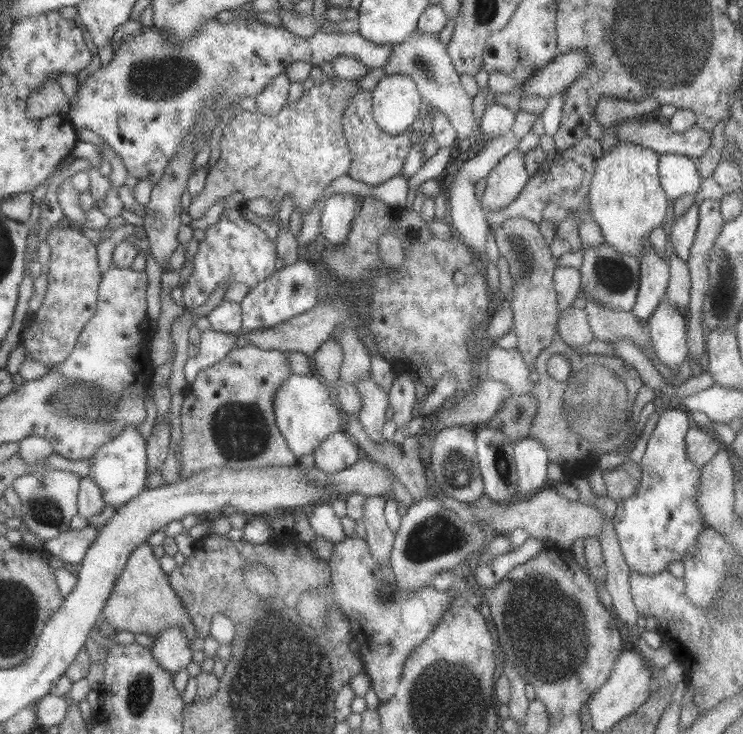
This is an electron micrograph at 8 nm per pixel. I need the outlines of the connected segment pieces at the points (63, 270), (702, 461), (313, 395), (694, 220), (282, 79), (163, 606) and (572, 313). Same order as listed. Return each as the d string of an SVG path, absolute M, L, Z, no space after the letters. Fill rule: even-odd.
M56 224L46 241L52 248L46 270L50 280L49 291L42 308L31 315L21 341L26 345L30 359L39 360L52 369L72 356L86 325L96 316L105 274L100 269L99 245L83 229Z
M690 427L685 436L686 456L698 468L704 467L720 451L720 442L714 434L700 427Z
M294 372L277 390L275 409L278 426L298 459L302 456L314 455L327 438L344 431L346 427L345 413L339 403L336 401L334 403L332 400L330 388L312 374L300 376Z
M694 203L671 228L671 242L678 259L686 261L690 257L690 248L695 239L698 221L699 205Z
M288 73L281 74L280 77L272 81L268 88L257 96L258 112L274 118L289 104L293 80Z
M149 543L139 546L130 557L129 565L117 580L112 598L106 606L103 617L118 632L132 632L134 634L148 634L156 636L172 627L182 625L186 627L190 636L197 632L191 615L186 610L184 602L171 582L170 574L164 572L160 557Z
M580 303L560 313L556 329L562 340L572 349L595 340L587 321L587 312Z

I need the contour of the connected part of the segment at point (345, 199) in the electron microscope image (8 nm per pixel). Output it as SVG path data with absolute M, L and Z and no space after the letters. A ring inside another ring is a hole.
M338 193L327 200L322 211L322 234L335 248L346 244L360 210L355 194Z

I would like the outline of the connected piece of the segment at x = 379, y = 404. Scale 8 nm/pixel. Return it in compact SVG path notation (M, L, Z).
M369 371L369 375L362 378L357 387L365 400L359 419L375 442L384 442L382 428L384 428L384 420L386 420L384 412L388 410L389 396L386 396L387 392L378 386L371 371Z

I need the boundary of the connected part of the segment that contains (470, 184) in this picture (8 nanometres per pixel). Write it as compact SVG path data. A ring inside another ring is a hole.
M523 111L516 113L516 122L510 127L510 130L506 134L502 134L501 137L494 137L485 143L485 147L478 149L475 157L465 161L462 167L456 172L451 172L445 177L445 185L449 189L450 198L448 198L448 214L450 214L450 226L453 228L453 232L457 238L468 245L470 252L483 255L485 257L486 250L486 234L489 228L489 222L487 221L487 212L482 208L481 200L475 193L475 184L482 179L485 179L489 172L498 164L498 161L508 154L508 151L514 150L516 145L524 138L525 134L532 131L532 125L541 116L528 114Z

